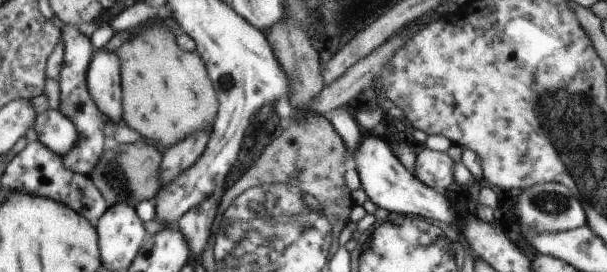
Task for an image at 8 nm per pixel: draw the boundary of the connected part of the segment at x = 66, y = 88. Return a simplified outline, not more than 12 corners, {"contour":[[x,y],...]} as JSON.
{"contour":[[62,27],[58,111],[76,126],[63,166],[88,175],[103,152],[107,117],[92,101],[85,73],[94,48]]}

